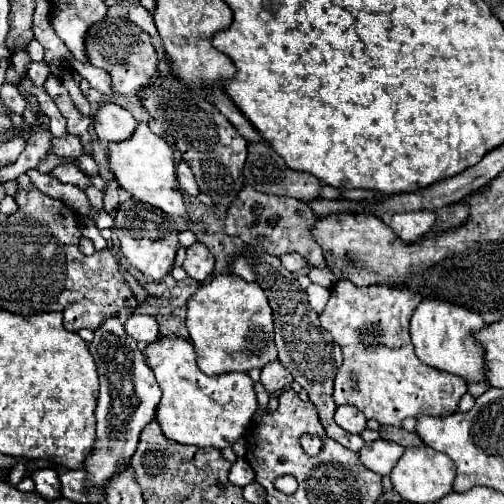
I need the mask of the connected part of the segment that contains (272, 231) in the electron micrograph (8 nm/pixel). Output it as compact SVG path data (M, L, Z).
M249 184L239 192L235 204L227 210L225 232L229 236L241 238L249 246L259 246L263 252L271 256L283 256L287 252L299 252L307 258L311 266L319 266L323 262L323 254L319 244L311 236L311 228L315 224L315 214L311 206L303 200L287 198L287 196L273 196L263 194Z

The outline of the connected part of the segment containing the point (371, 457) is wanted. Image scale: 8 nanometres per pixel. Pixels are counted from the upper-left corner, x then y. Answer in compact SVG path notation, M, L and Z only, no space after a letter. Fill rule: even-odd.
M379 438L375 442L367 442L359 450L359 460L363 462L363 466L385 476L397 464L397 460L403 456L403 452L405 452L405 448L401 444Z

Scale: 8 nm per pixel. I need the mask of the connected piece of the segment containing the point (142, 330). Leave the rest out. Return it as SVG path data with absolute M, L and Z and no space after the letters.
M133 314L127 322L125 322L125 332L137 340L137 342L145 342L151 344L157 338L159 326L157 320L153 316L141 316L141 314Z

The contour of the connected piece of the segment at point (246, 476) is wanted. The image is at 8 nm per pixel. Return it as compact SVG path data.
M237 458L237 462L231 466L229 480L231 480L231 484L235 484L239 488L245 488L247 484L255 482L255 472L253 472L251 464L247 464L245 458Z

